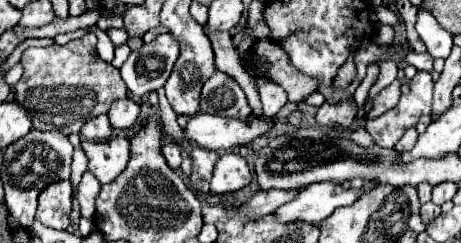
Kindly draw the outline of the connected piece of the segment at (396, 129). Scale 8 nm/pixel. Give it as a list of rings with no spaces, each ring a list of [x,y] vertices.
[[[419,71],[409,81],[409,93],[403,93],[393,109],[385,111],[381,117],[367,119],[365,129],[379,147],[393,147],[405,129],[415,127],[421,115],[431,115],[433,85],[433,77],[427,71]]]

